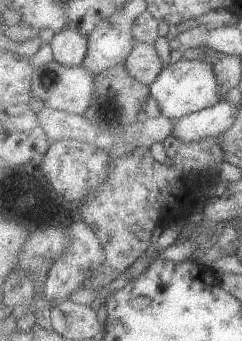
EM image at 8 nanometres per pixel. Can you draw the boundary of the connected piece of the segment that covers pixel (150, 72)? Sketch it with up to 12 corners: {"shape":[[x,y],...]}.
{"shape":[[139,40],[125,63],[155,83],[166,67],[155,45]]}

